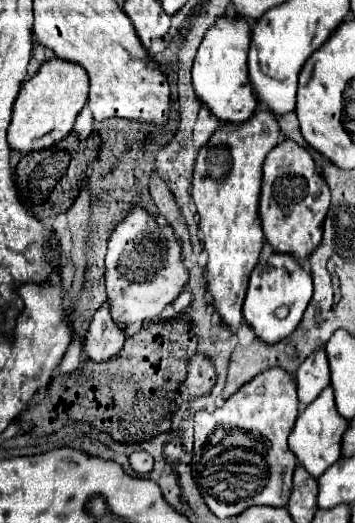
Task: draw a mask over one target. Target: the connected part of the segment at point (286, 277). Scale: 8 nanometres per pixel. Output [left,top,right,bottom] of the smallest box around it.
[243,254,313,344]

